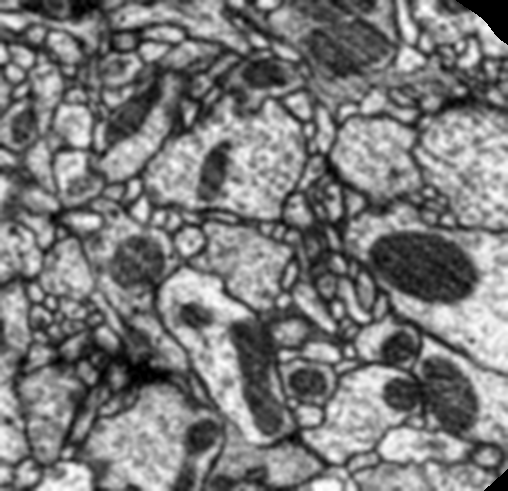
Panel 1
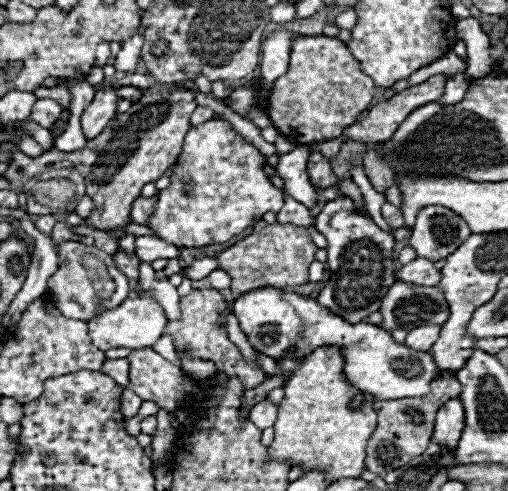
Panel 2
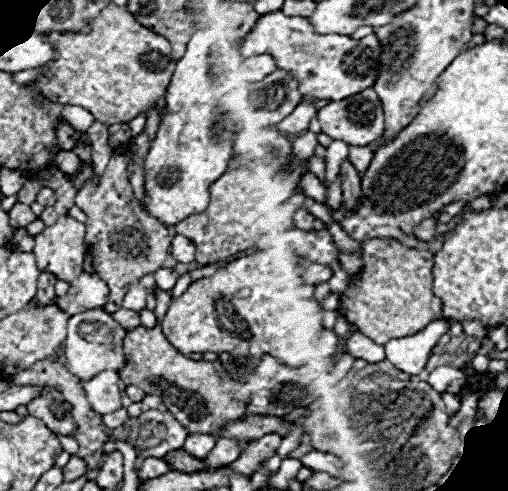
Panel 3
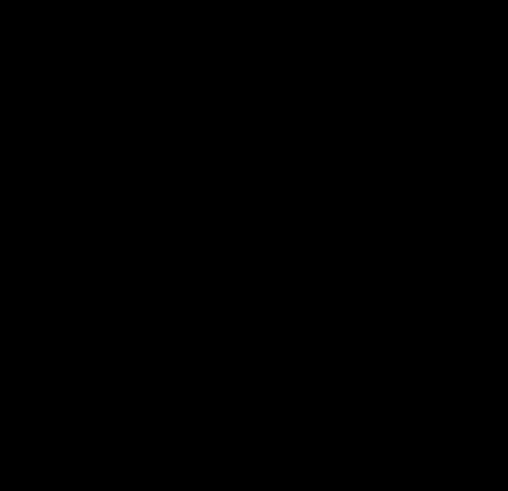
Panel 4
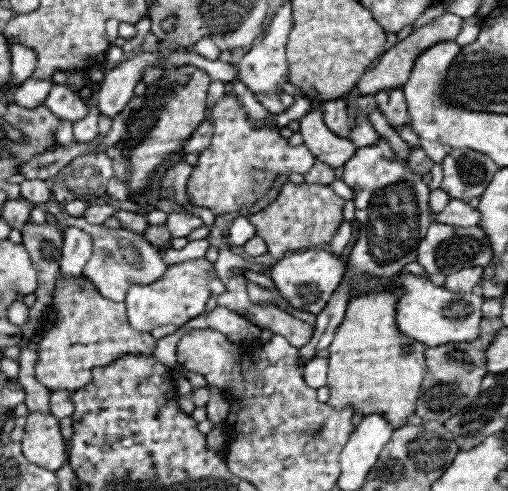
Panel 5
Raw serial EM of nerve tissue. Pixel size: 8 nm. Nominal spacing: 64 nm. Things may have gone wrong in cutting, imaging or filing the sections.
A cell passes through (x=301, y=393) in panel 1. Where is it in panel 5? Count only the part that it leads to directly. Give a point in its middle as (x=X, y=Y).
(x=447, y=249)

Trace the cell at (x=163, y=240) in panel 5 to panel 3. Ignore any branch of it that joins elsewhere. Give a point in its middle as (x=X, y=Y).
(x=128, y=318)

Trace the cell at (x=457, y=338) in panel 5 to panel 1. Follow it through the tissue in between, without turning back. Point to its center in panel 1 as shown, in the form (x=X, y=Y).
(x=228, y=345)

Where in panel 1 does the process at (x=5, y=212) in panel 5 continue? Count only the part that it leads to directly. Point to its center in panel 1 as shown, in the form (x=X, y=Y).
(x=24, y=58)

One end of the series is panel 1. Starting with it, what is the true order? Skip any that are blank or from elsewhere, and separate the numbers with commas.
1, 3, 2, 5

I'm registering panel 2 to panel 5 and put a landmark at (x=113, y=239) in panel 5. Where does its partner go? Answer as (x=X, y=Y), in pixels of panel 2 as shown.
(x=80, y=255)

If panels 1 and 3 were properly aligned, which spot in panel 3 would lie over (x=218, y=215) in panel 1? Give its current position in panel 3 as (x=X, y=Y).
(x=218, y=267)

